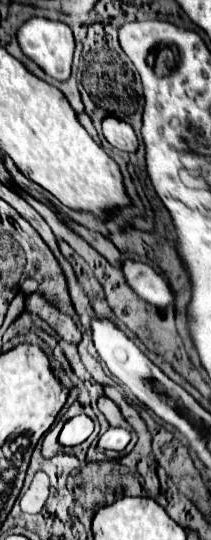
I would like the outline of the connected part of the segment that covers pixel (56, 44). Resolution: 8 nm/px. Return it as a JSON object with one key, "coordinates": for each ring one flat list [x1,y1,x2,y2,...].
{"coordinates":[[31,18,19,28,17,40,25,56,35,60,51,78,67,80,71,76,75,42,67,24]]}

